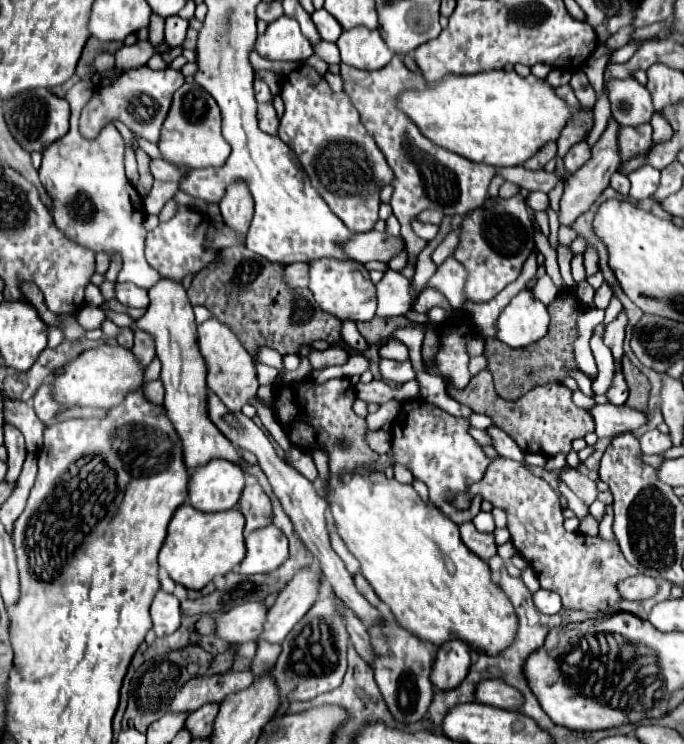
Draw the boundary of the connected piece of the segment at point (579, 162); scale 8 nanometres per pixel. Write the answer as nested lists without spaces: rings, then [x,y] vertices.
[[[585,141],[577,143],[577,147],[571,147],[563,159],[565,167],[569,173],[575,173],[579,167],[583,167],[587,161],[589,161],[589,155],[591,155],[591,149]]]

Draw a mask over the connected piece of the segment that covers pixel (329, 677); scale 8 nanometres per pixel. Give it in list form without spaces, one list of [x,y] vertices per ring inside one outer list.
[[[337,597],[317,599],[309,613],[291,629],[283,641],[283,651],[273,667],[273,675],[281,689],[283,699],[307,701],[325,691],[341,685],[347,671],[347,645],[349,633],[345,631],[343,613]]]

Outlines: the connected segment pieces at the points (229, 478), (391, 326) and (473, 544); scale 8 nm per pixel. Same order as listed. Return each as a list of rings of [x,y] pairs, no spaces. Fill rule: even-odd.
[[[211,459],[205,467],[199,467],[191,473],[189,481],[189,503],[199,511],[227,511],[237,505],[241,491],[245,487],[245,473],[237,463],[229,463],[223,459]]]
[[[377,315],[371,321],[365,323],[357,323],[359,333],[369,341],[369,343],[377,343],[377,339],[381,337],[389,337],[397,327],[415,327],[417,323],[405,319],[405,317],[397,317],[397,319],[377,319]]]
[[[461,523],[461,539],[463,543],[483,561],[489,561],[489,557],[497,555],[497,545],[493,539],[493,533],[481,533],[475,529],[473,523]]]

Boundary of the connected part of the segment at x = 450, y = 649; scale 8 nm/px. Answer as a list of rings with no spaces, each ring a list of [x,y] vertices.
[[[449,641],[443,647],[439,647],[437,659],[431,669],[431,683],[437,691],[449,691],[465,679],[469,671],[471,659],[469,659],[469,647],[463,641]]]

